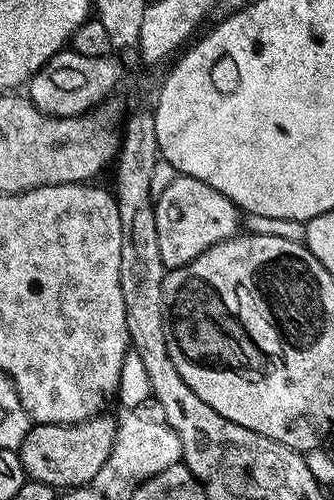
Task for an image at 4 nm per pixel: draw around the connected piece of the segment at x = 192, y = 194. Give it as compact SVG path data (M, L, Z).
M182 176L172 177L174 180L162 187L160 195L155 198L155 231L159 233L159 258L163 258L166 270L187 266L203 250L211 250L224 240L238 235L243 224L243 213L219 190L207 186L207 182L199 182L199 178Z

